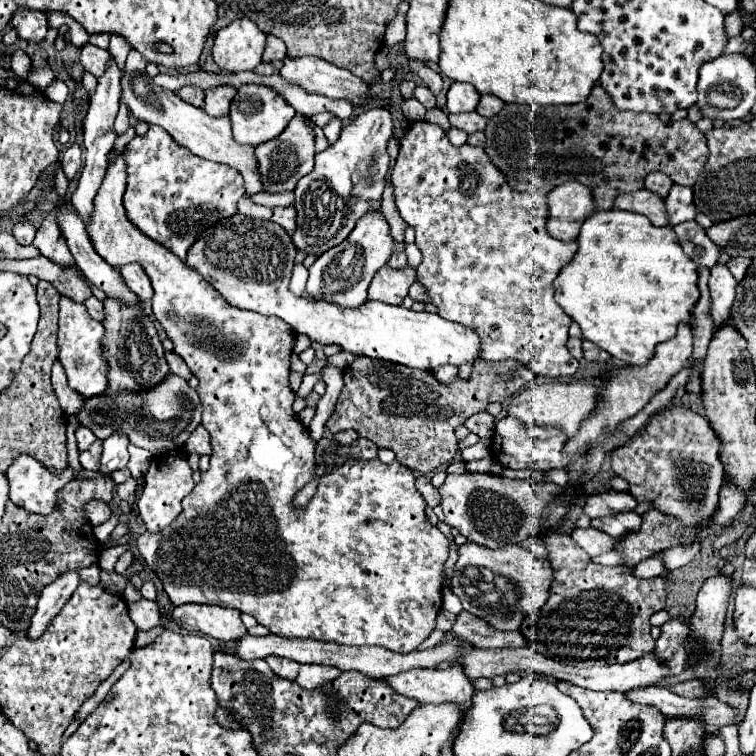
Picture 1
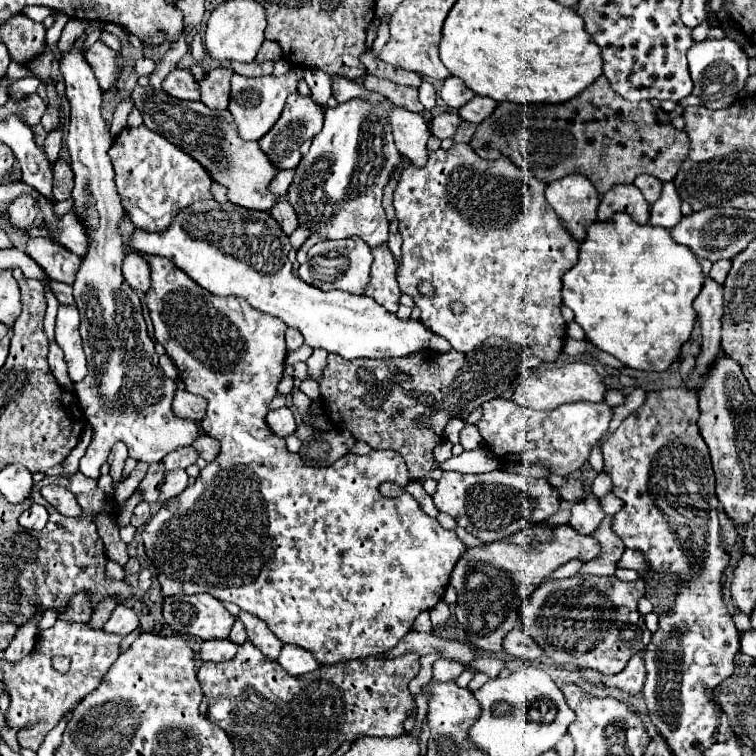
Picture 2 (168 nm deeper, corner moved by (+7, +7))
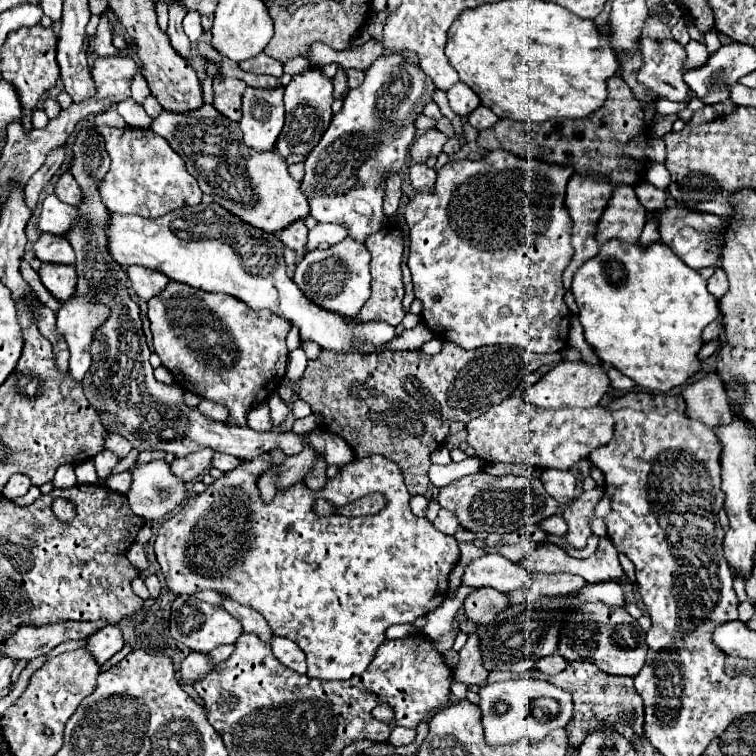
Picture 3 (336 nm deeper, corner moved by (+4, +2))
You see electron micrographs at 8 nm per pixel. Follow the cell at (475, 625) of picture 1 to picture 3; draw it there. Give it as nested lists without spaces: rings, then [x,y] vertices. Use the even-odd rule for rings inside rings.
[[[551,654],[551,656],[543,656],[541,660],[537,660],[537,668],[549,676],[553,674],[559,674],[561,670],[565,670],[567,666],[567,660],[561,658],[559,654]]]

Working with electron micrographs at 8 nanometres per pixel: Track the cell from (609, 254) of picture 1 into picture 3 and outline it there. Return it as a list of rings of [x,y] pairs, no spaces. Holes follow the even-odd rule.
[[[619,238],[605,242],[599,254],[575,272],[571,292],[579,306],[585,340],[595,348],[599,358],[649,392],[667,392],[699,370],[697,352],[703,346],[701,330],[719,316],[717,298],[709,294],[707,280],[685,266],[663,242],[653,242],[649,246],[629,244]]]

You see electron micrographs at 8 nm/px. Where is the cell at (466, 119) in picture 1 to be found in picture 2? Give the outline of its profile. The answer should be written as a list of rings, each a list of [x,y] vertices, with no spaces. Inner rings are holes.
[[[456,111],[452,113],[442,113],[438,117],[432,119],[432,125],[430,125],[430,133],[438,139],[448,139],[456,133],[456,127],[460,125],[460,115]]]

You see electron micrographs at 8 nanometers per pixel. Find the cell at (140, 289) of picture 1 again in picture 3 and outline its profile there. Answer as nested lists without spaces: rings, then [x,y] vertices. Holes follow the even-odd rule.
[[[129,266],[127,274],[133,290],[141,300],[151,300],[153,296],[159,296],[169,282],[165,274],[157,274],[157,270],[145,270],[143,266]]]

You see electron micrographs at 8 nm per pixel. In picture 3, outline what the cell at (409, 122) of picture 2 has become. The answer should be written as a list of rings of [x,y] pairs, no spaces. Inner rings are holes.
[[[415,162],[409,168],[409,176],[411,176],[411,184],[415,190],[431,190],[437,172],[429,168],[425,162]]]

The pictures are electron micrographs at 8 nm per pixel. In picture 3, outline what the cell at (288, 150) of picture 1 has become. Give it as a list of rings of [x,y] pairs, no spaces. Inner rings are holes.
[[[311,68],[303,74],[293,76],[289,86],[285,88],[285,126],[281,130],[281,138],[277,138],[277,144],[273,146],[273,152],[279,154],[281,158],[287,158],[291,154],[303,154],[307,156],[321,140],[323,132],[327,130],[333,112],[333,82],[323,78],[317,68]]]

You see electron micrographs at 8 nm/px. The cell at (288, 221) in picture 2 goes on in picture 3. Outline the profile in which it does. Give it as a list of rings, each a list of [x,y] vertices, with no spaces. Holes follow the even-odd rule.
[[[295,220],[295,222],[291,222],[289,226],[285,226],[285,228],[281,230],[281,234],[277,234],[277,236],[281,238],[281,242],[283,242],[287,248],[291,248],[291,250],[295,250],[295,252],[303,252],[303,246],[305,246],[305,242],[307,242],[307,228],[305,228],[303,220]]]

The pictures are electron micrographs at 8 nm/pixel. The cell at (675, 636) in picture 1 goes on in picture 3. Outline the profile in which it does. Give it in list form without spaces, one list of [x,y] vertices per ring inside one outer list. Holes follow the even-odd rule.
[[[585,660],[569,662],[569,666],[555,676],[545,676],[539,672],[535,676],[557,684],[559,688],[567,690],[573,696],[575,716],[573,716],[573,722],[567,726],[571,746],[577,748],[581,744],[581,738],[585,738],[585,730],[593,730],[593,726],[597,726],[597,722],[605,722],[605,724],[613,726],[615,730],[625,734],[625,738],[629,738],[631,742],[635,742],[637,738],[643,736],[643,702],[641,702],[641,696],[637,694],[637,690],[633,688],[633,678],[605,674],[595,664],[585,662]]]

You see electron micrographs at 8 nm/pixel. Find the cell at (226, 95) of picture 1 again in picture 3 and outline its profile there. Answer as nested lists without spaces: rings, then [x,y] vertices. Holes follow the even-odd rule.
[[[229,76],[213,78],[213,106],[227,118],[241,120],[241,94],[245,92],[245,82]]]

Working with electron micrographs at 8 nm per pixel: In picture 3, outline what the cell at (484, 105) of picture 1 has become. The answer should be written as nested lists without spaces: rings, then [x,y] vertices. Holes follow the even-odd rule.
[[[479,106],[479,108],[475,108],[475,110],[467,116],[467,120],[469,120],[469,124],[475,126],[477,130],[485,130],[485,128],[493,126],[499,118],[497,118],[497,116],[493,114],[493,110],[489,110],[487,106]]]

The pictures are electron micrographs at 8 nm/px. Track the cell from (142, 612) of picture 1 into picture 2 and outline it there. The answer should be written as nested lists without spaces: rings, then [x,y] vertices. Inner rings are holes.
[[[122,603],[116,605],[116,609],[112,611],[110,619],[108,619],[106,625],[104,625],[106,633],[114,633],[114,635],[120,635],[120,637],[132,633],[136,627],[138,627],[138,617],[136,617],[136,613],[134,613],[130,607],[122,605]]]

